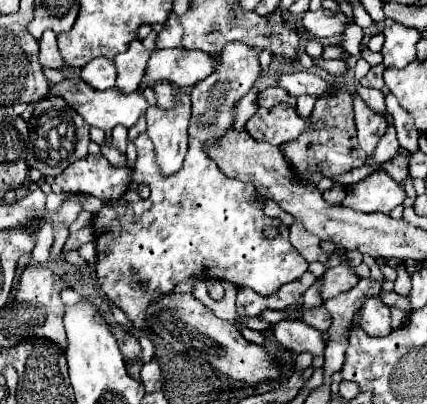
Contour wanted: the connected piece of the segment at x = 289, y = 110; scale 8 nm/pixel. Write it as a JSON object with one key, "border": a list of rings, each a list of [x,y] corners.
{"border":[[[277,104],[271,110],[259,108],[257,114],[245,126],[249,136],[257,142],[271,142],[277,146],[299,138],[305,128],[307,120],[301,120],[295,114],[295,108],[289,104]]]}

